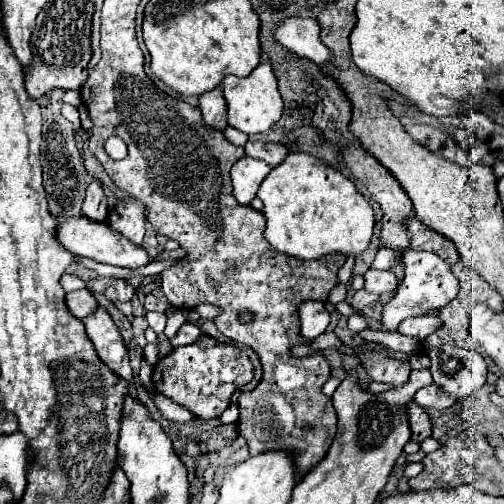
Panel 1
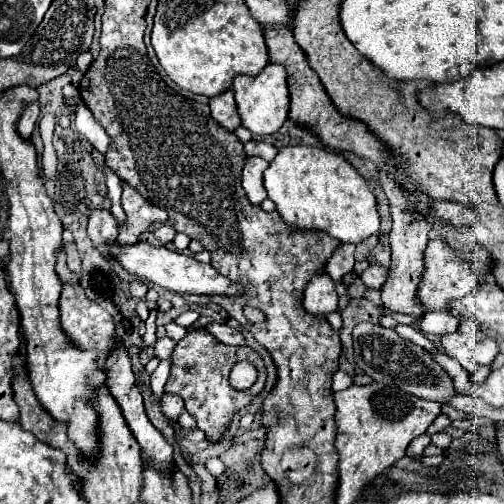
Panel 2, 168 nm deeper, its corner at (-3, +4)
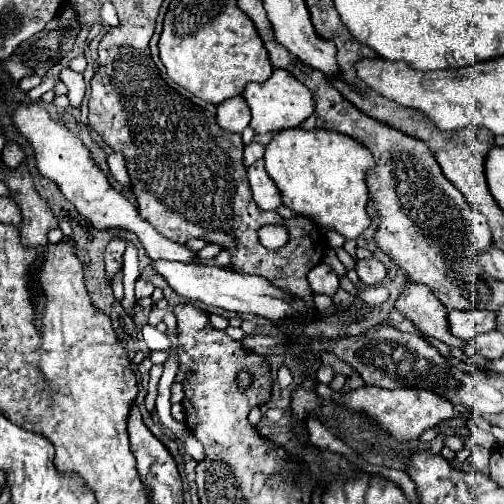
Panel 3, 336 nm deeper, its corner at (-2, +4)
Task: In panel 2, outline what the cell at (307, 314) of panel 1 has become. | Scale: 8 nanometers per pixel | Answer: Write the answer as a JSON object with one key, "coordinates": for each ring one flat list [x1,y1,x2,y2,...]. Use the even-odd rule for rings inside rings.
{"coordinates":[[321,274,309,282,303,306,313,316,327,316,337,310,337,292,329,274]]}

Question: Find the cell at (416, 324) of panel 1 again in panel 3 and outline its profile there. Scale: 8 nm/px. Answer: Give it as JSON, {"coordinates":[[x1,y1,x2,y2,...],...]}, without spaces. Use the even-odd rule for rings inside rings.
{"coordinates":[[450,310,448,322,450,322,450,332,458,338,464,338,466,342,476,334,492,332,494,328,498,328,496,314,488,310,464,310,464,312]]}

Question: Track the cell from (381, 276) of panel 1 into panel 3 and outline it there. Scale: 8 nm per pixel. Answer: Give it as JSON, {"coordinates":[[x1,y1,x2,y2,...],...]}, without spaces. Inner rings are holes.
{"coordinates":[[368,258,368,260,358,260,356,262,356,272,358,278,362,280,362,284,366,286,376,286,382,282,382,278,386,276,386,266,382,262,378,262,376,258]]}

